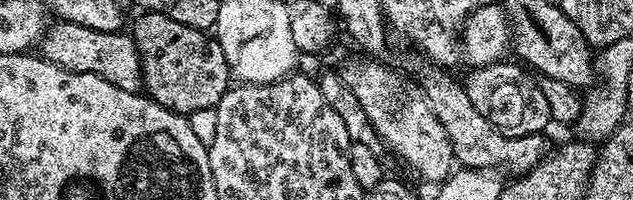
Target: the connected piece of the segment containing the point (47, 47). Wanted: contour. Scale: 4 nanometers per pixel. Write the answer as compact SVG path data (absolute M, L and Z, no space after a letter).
M54 22L47 27L40 41L42 59L58 64L69 72L96 74L104 78L104 82L112 82L112 86L120 86L120 90L141 93L142 87L142 55L133 35L125 31L101 32L88 30L88 26L76 26L65 22Z

